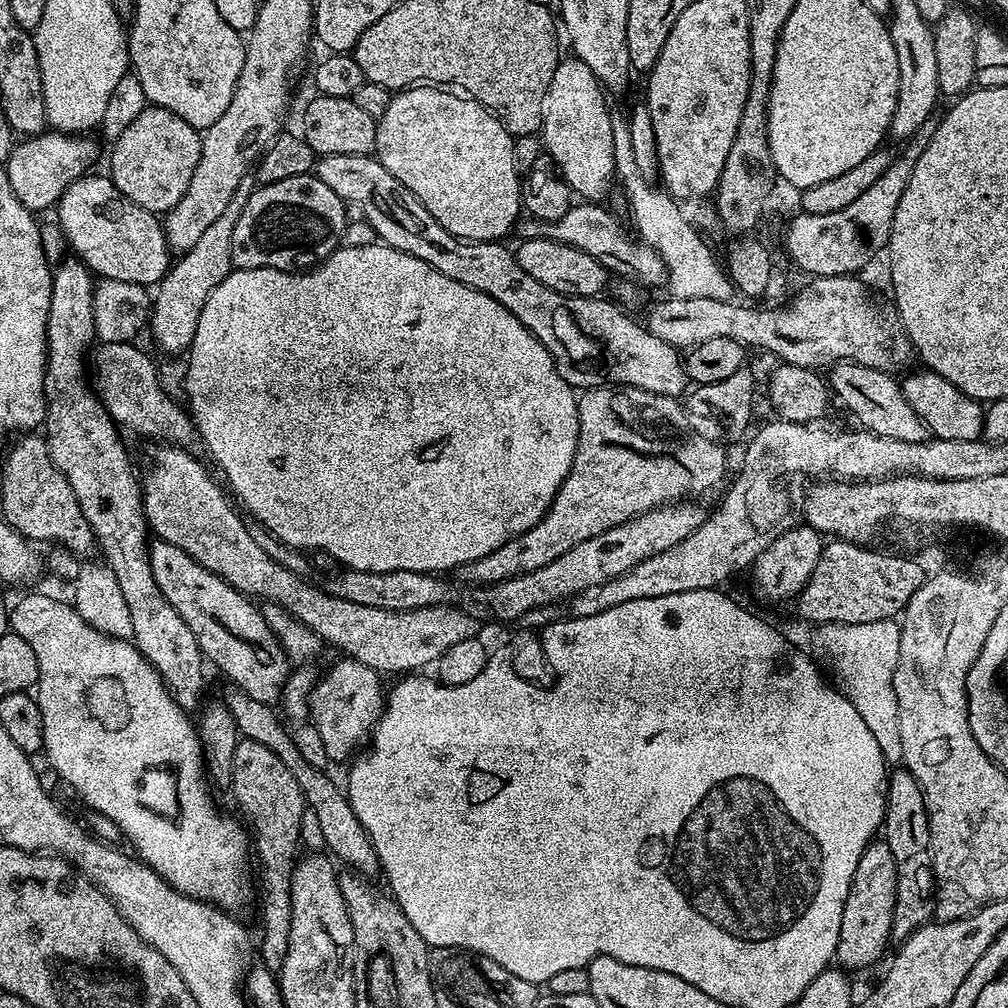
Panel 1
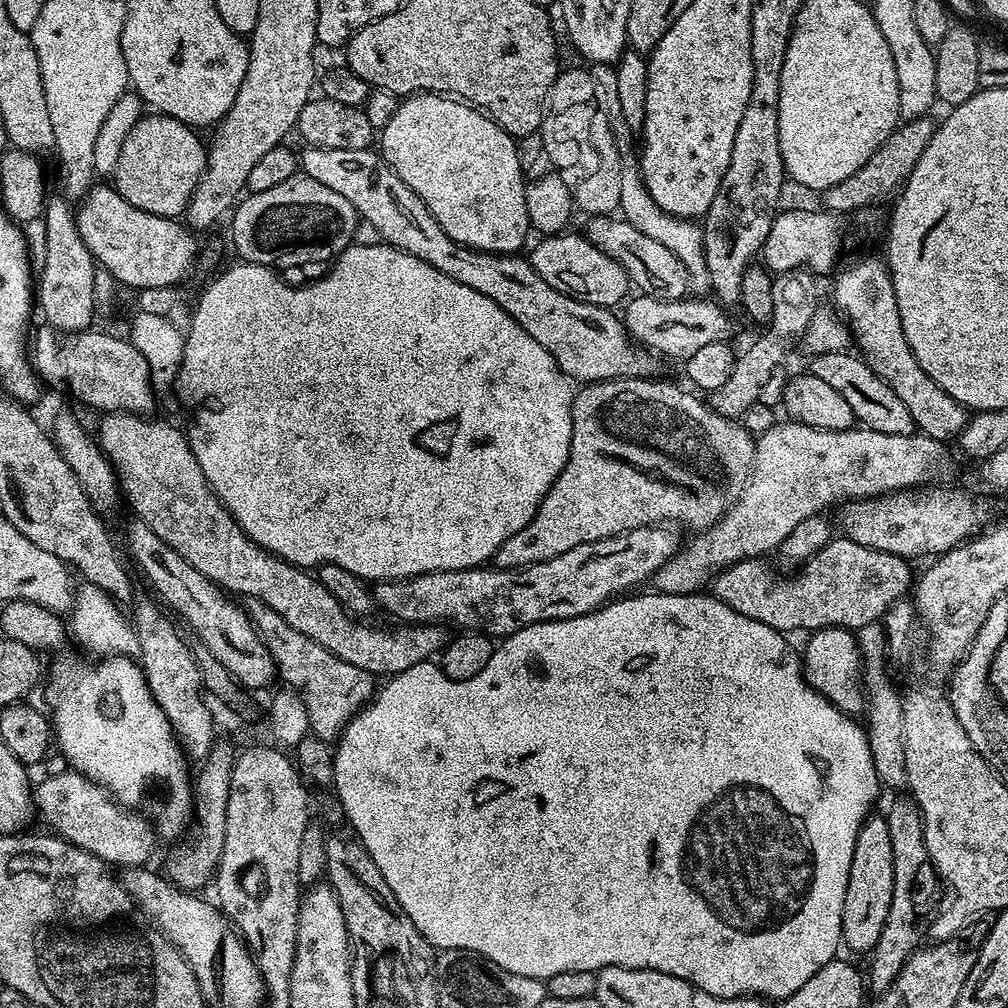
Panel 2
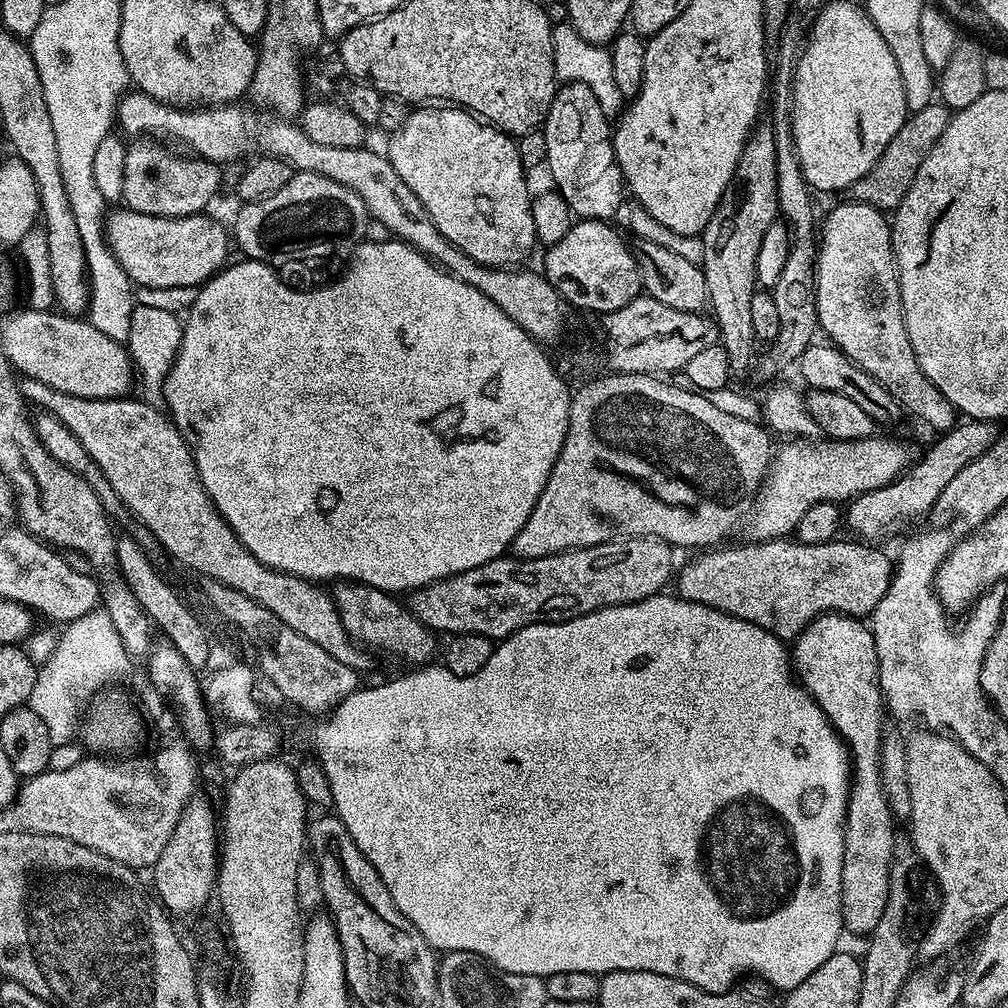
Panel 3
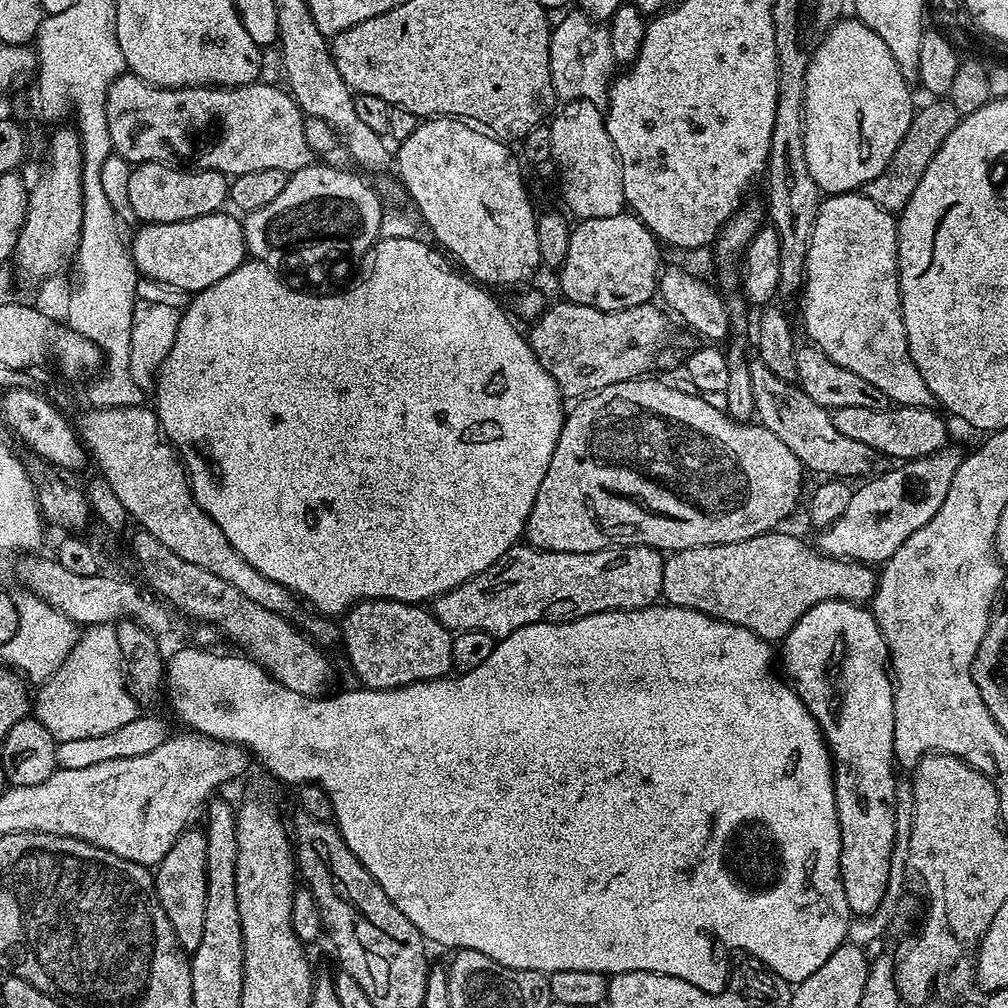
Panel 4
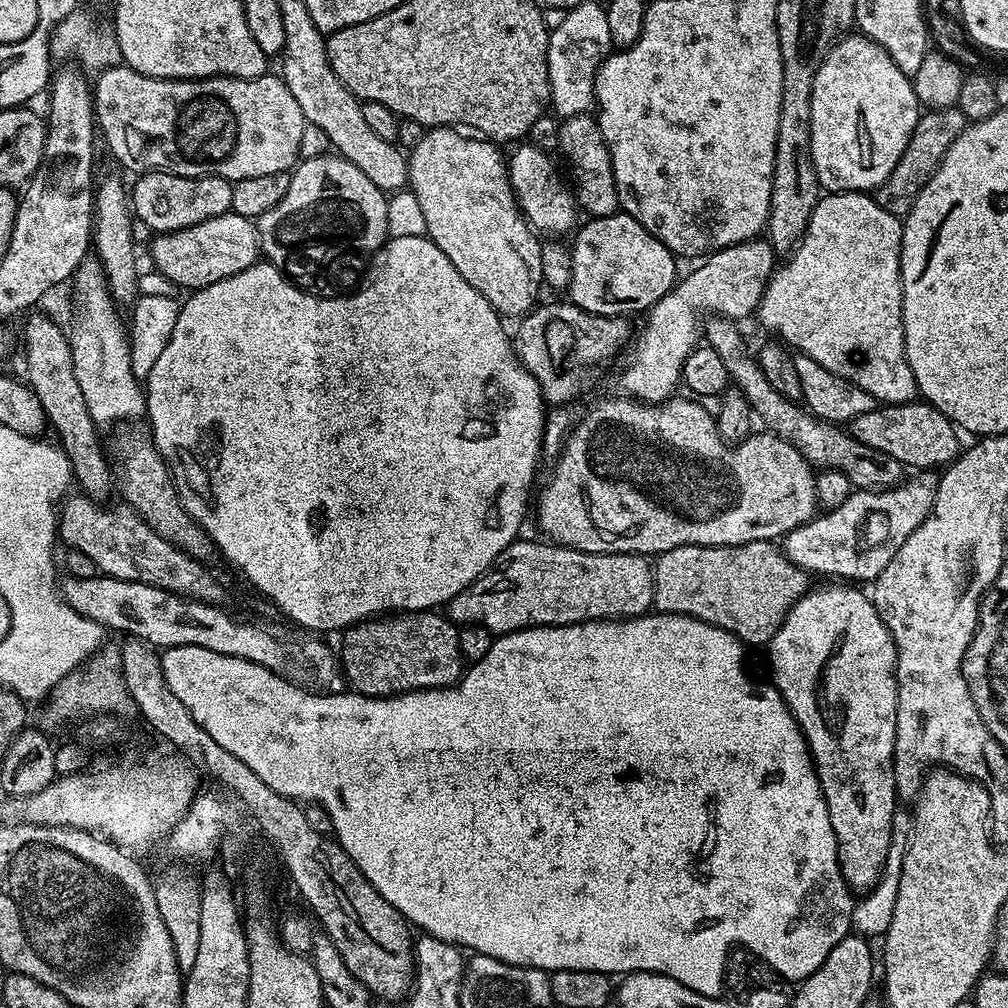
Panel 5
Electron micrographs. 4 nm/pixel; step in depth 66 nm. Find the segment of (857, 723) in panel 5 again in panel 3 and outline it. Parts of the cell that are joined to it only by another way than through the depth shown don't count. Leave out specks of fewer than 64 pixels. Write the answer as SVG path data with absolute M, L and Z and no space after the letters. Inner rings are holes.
M821 614L811 620L796 637L790 659L799 683L811 694L814 702L824 711L841 740L848 745L852 762L852 778L848 793L848 809L844 823L844 865L842 866L842 914L844 927L861 938L867 937L882 918L890 894L890 878L896 854L897 821L888 805L884 784L880 780L880 747L884 741L886 705L880 691L878 650L874 646L872 629L863 619L843 614Z

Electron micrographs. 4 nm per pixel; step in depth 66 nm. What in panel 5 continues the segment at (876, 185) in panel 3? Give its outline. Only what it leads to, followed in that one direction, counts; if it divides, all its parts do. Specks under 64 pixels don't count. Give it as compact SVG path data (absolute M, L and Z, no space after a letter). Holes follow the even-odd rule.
M958 107L933 108L925 111L914 126L914 134L910 134L910 142L906 146L906 150L902 150L902 158L898 158L890 178L886 178L886 182L875 189L874 199L880 203L882 210L901 218L907 216L908 211L914 206L918 194L922 194L922 186L926 186L926 182L930 182L930 178L938 170L946 150L950 150L954 138L958 138L958 134L962 134L962 130L967 128L969 123L970 121Z

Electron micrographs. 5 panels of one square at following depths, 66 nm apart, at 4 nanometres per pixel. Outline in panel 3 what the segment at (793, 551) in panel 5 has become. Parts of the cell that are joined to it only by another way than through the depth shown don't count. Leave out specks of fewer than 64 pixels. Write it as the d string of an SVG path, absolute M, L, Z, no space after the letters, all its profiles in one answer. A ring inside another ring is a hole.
M969 420L957 423L939 437L940 440L924 457L917 459L894 482L878 490L857 496L846 508L846 524L852 527L851 535L864 542L880 542L896 536L911 520L927 517L938 502L942 490L954 482L958 470L970 466L974 458L982 458L999 438L1001 429L991 420Z

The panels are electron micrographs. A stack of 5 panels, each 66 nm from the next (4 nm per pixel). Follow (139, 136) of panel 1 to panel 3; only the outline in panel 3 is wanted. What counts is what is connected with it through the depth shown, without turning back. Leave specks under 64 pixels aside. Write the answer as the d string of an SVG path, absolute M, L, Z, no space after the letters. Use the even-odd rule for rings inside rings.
M140 138L127 145L125 174L123 175L122 196L123 203L133 208L136 212L150 214L151 216L199 216L204 208L216 196L220 188L221 169L210 160L202 160L192 154L179 156L168 148L163 148L163 143L152 138Z

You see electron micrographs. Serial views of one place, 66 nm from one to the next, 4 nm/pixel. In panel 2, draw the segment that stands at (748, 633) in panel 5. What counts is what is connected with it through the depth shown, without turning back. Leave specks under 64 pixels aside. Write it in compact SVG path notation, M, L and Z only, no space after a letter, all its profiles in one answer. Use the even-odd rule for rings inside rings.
M833 538L818 554L814 554L804 564L795 569L793 576L779 576L770 565L764 564L763 559L739 560L716 573L710 584L711 595L716 596L726 606L738 610L746 618L754 622L762 622L770 626L775 632L793 634L800 632L803 628L815 630L817 628L847 628L859 630L868 624L877 623L884 613L905 599L909 595L914 584L914 572L907 559L894 554L886 554L882 550L874 550L862 546L858 542L847 538Z

